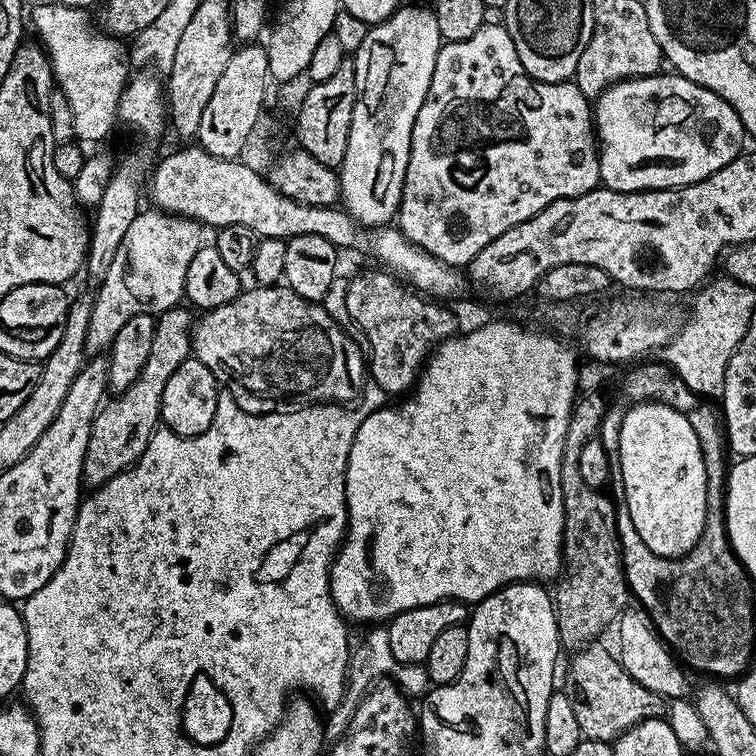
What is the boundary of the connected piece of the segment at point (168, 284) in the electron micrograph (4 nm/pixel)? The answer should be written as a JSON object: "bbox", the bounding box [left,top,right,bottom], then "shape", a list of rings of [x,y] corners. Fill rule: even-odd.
{"bbox":[85,210,205,357],"shape":[[[142,210],[134,218],[106,278],[99,281],[96,300],[91,301],[92,314],[86,332],[85,353],[89,357],[107,353],[118,330],[143,312],[159,314],[177,307],[185,299],[186,270],[200,248],[205,247],[205,229],[188,216],[176,216],[172,212]]]}

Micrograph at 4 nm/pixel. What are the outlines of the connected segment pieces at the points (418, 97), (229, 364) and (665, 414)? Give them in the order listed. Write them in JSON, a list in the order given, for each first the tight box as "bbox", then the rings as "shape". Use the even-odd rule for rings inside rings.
[{"bbox":[340,6,440,228],"shape":[[[401,6],[381,24],[369,27],[366,39],[354,54],[356,65],[356,101],[350,118],[350,138],[346,142],[346,158],[340,163],[340,200],[344,211],[365,228],[383,228],[393,223],[400,211],[402,190],[408,179],[408,165],[412,162],[412,128],[418,110],[426,102],[430,78],[434,78],[434,62],[440,53],[438,18],[431,7]]]},{"bbox":[190,286,366,405],"shape":[[[252,286],[252,289],[241,291],[240,295],[234,298],[234,302],[230,302],[226,306],[218,306],[217,308],[209,308],[203,313],[204,316],[195,321],[194,327],[190,333],[192,337],[191,355],[198,361],[202,362],[202,366],[206,366],[214,373],[217,381],[224,380],[240,380],[240,384],[244,388],[249,388],[252,392],[261,392],[264,396],[289,396],[290,399],[296,400],[301,405],[309,404],[342,404],[347,405],[349,402],[355,401],[361,395],[362,389],[366,384],[366,360],[356,349],[356,344],[350,337],[344,333],[345,329],[337,322],[333,316],[326,311],[323,303],[315,300],[307,300],[298,294],[294,294],[294,290],[290,290],[287,286],[259,287]]]},{"bbox":[620,402,708,561],"shape":[[[645,402],[631,405],[622,418],[620,450],[622,486],[625,487],[625,505],[630,510],[638,538],[667,560],[679,561],[680,556],[692,552],[696,543],[703,541],[708,527],[708,461],[705,449],[694,434],[687,415],[664,402]]]}]

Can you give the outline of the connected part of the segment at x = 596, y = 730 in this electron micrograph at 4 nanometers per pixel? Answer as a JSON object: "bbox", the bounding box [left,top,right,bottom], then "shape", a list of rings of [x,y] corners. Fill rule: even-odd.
{"bbox":[566,642,666,742],"shape":[[[593,642],[571,653],[566,691],[578,718],[581,737],[585,740],[611,742],[638,722],[663,717],[666,701],[664,697],[646,690],[646,686],[638,686],[638,682],[634,682],[634,678],[626,674],[613,649],[603,648],[602,645],[603,643]]]}

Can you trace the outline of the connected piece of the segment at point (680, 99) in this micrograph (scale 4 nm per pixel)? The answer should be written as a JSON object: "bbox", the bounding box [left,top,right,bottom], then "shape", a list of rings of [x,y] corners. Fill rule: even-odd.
{"bbox":[594,74,746,192],"shape":[[[679,74],[664,75],[634,76],[626,80],[617,80],[616,83],[608,85],[595,101],[594,124],[598,129],[600,179],[603,187],[613,188],[619,192],[642,192],[653,188],[681,188],[687,184],[698,182],[718,170],[722,170],[722,166],[726,166],[726,162],[730,162],[734,157],[741,155],[742,147],[740,148],[740,143],[746,140],[746,133],[734,109],[725,100],[718,98],[718,94],[690,82],[685,76]]]}

